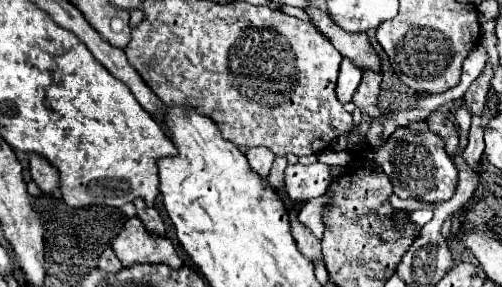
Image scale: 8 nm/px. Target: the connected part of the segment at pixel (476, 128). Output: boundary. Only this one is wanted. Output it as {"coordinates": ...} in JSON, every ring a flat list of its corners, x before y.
{"coordinates":[[474,116,474,118,472,118,472,126,470,126,470,138,468,138,470,142,468,142,466,150,464,150,464,160,466,160,472,168,478,166,480,154,484,152,482,132,484,132,484,128,482,128,482,118,480,118,480,116]]}

